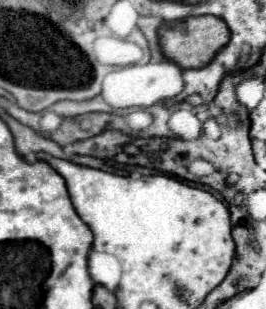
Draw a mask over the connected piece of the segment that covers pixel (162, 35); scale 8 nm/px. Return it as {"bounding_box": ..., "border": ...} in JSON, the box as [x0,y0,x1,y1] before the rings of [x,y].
{"bounding_box":[159,17,229,69],"border":[[[185,17],[185,19],[177,19],[177,21],[165,21],[159,31],[159,47],[161,47],[161,55],[169,61],[173,61],[175,65],[183,67],[183,69],[197,69],[207,65],[215,53],[227,45],[229,41],[229,29],[227,25],[217,19],[217,17]]]}

